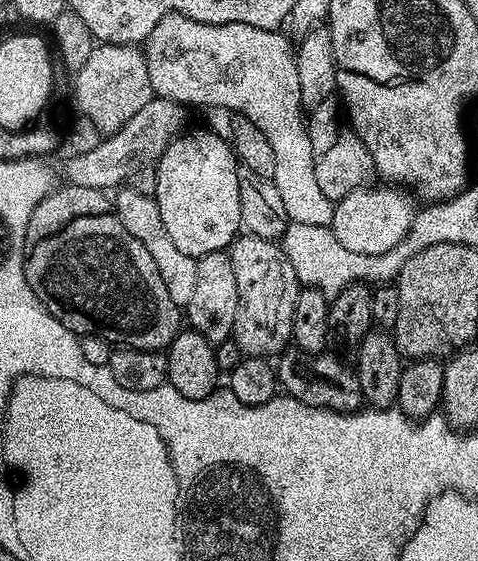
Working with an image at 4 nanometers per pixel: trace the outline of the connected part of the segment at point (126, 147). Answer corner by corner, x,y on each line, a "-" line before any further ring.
153,97
149,105
145,105
145,109
141,109
125,125
121,125
121,129
100,138
97,149
71,155
67,163
66,182
72,187
92,187
101,192
106,192
107,187
115,189
126,184
135,170
158,164
165,149
169,149
171,142
182,135
188,126
187,111
188,108
182,103

